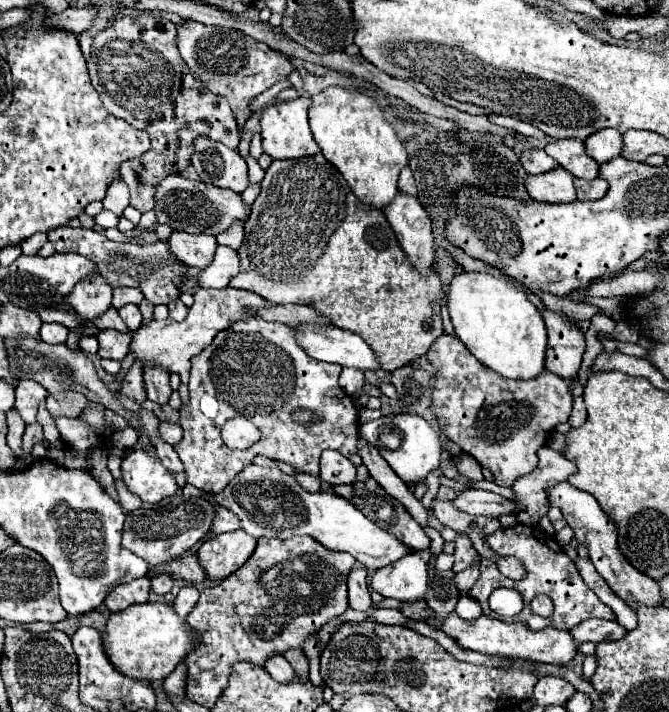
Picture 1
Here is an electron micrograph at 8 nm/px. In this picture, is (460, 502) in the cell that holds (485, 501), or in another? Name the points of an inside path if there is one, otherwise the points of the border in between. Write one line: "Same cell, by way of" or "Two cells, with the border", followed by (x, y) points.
Same cell, by way of (479, 497)

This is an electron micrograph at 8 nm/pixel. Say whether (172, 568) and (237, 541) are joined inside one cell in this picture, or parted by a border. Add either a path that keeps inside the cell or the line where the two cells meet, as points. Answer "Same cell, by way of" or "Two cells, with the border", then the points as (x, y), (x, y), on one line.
Two cells, with the border (193, 553), (197, 556), (197, 559), (200, 561), (200, 564), (202, 564), (202, 566), (204, 567), (204, 570), (206, 571), (207, 577), (209, 579)

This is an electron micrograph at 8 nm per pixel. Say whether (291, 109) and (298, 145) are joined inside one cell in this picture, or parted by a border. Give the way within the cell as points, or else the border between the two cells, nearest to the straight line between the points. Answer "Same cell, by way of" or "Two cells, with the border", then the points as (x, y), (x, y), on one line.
Same cell, by way of (297, 127)

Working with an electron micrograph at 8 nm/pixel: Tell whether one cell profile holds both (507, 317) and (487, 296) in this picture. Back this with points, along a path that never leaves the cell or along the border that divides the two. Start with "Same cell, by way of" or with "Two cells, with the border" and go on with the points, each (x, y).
Same cell, by way of (496, 309)

